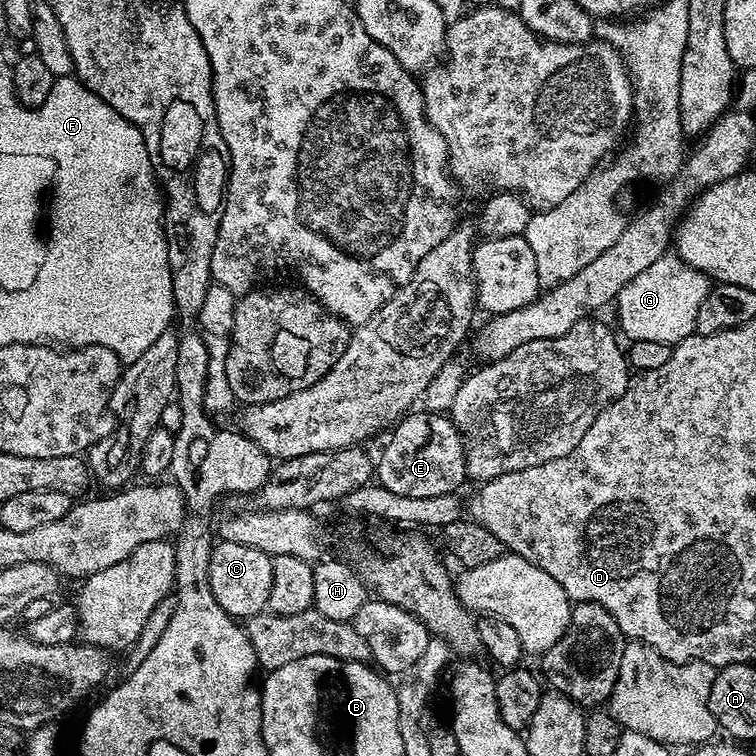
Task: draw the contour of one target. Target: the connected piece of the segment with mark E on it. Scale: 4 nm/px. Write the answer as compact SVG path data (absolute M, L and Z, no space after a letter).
M427 410L416 411L409 411L391 429L392 437L389 438L388 445L381 450L380 460L378 456L374 464L375 479L380 486L390 490L391 493L407 498L435 498L439 495L455 493L459 489L459 484L465 483L468 475L464 457L464 439L460 437L460 432L454 426L451 415Z

